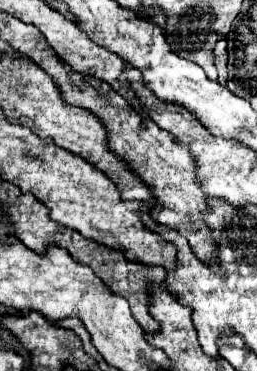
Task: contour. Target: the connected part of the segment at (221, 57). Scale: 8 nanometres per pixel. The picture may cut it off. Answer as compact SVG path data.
M219 40L215 46L215 66L219 72L217 82L225 86L227 84L227 42L225 40Z

